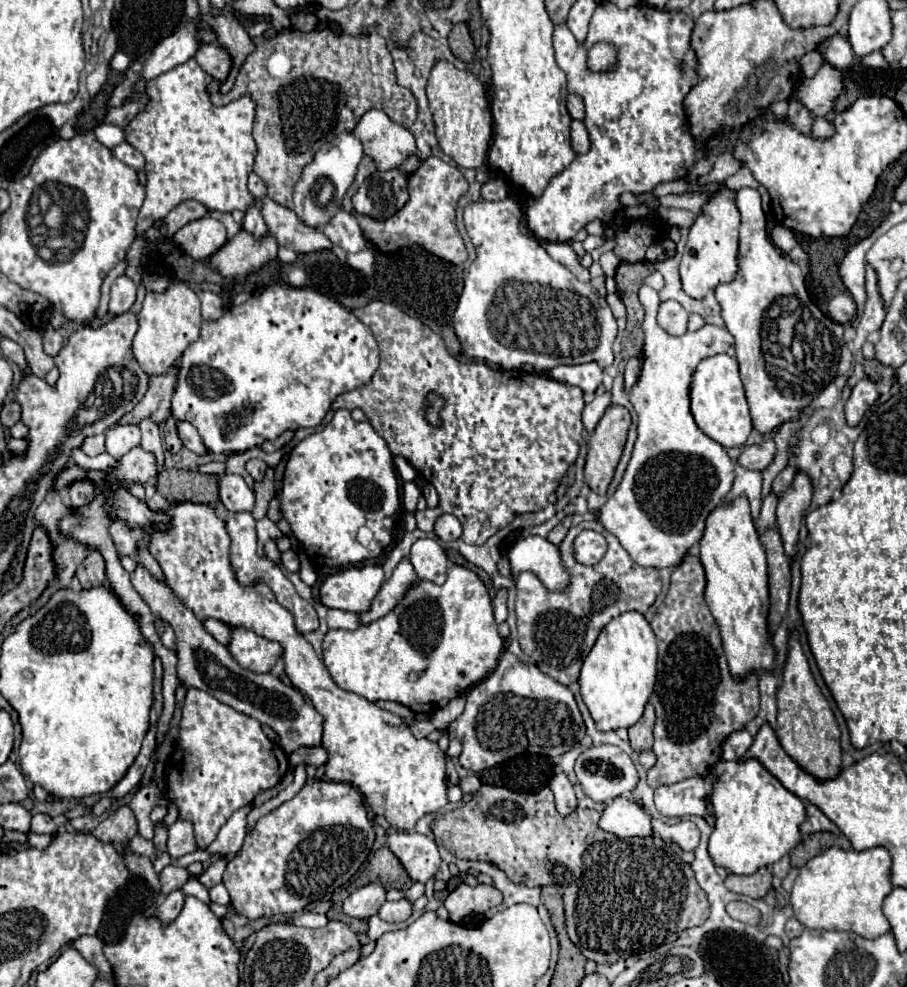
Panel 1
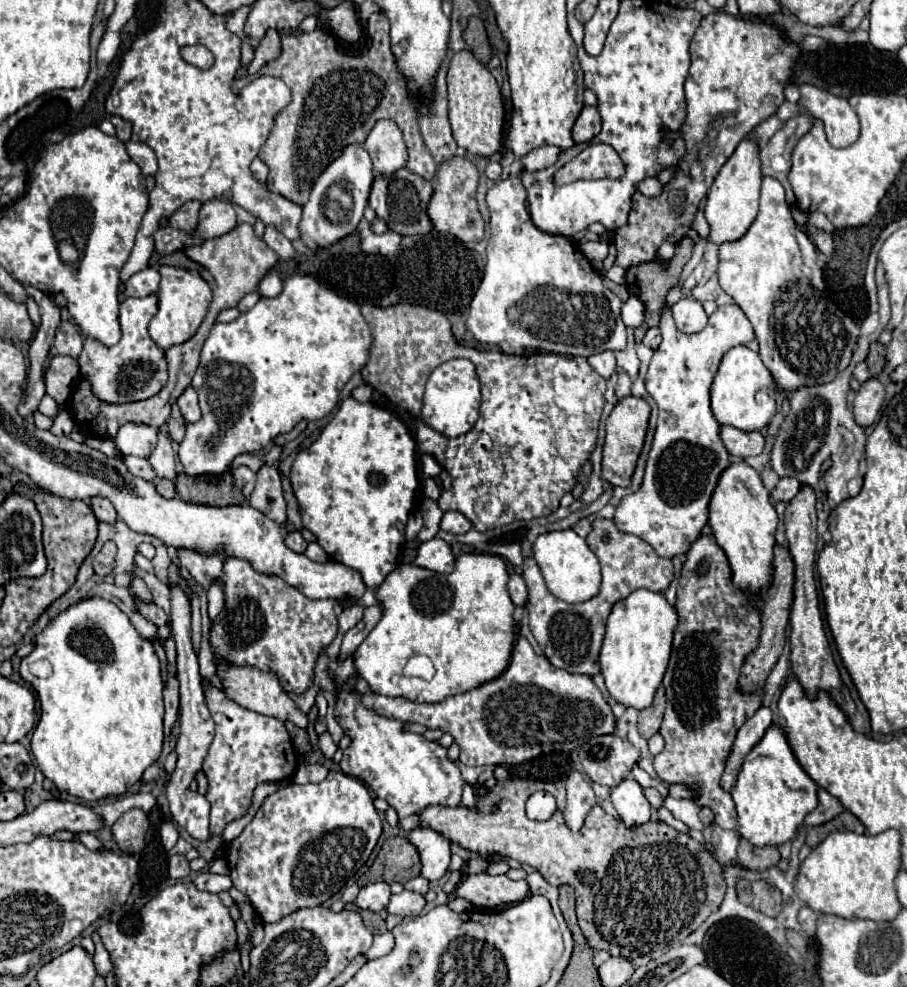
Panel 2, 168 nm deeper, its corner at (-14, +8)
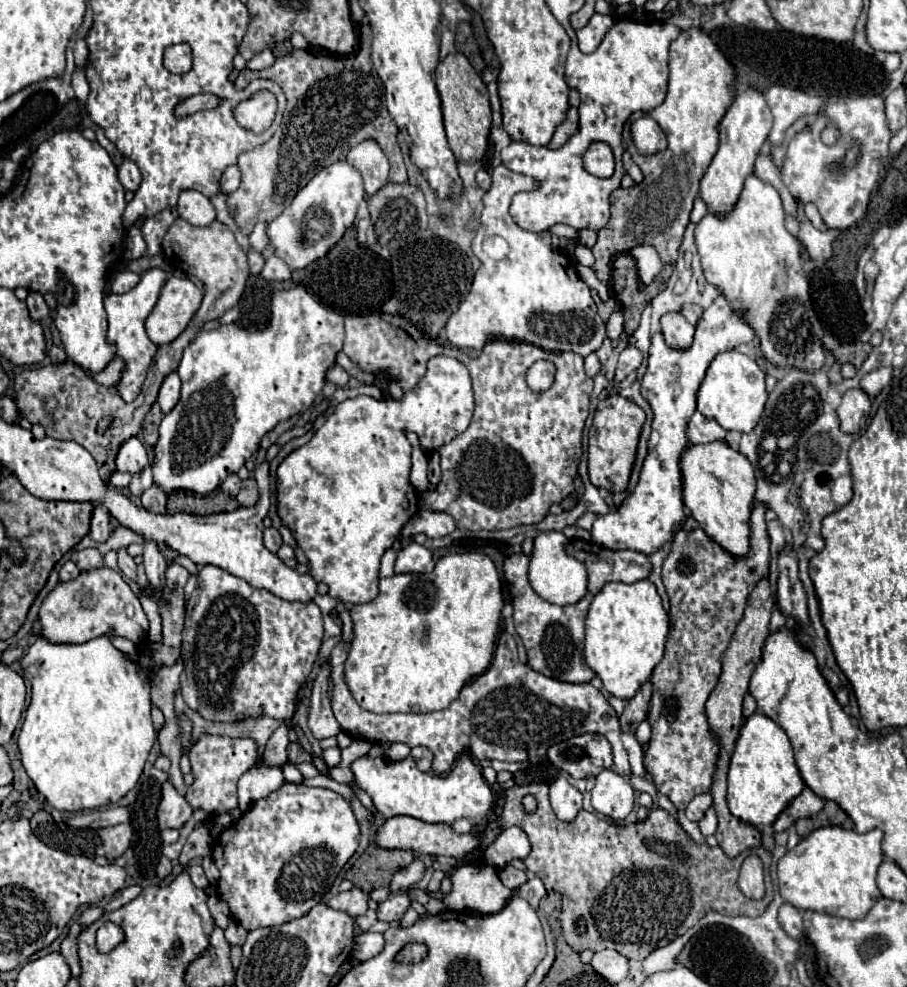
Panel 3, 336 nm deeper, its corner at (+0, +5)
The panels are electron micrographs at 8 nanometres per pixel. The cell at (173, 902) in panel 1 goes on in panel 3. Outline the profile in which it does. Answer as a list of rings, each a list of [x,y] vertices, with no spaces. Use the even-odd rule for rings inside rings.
[[[191,865],[191,867],[187,869],[187,873],[189,873],[189,877],[191,877],[191,881],[193,881],[193,885],[195,885],[195,887],[205,889],[205,887],[209,885],[209,881],[207,881],[207,877],[205,877],[205,873],[203,873],[203,867],[201,867],[201,865]]]

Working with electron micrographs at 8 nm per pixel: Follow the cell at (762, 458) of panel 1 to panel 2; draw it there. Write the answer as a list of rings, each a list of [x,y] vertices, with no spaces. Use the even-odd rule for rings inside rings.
[[[721,426],[719,434],[721,434],[723,446],[727,448],[727,452],[741,460],[761,454],[765,446],[765,438],[761,436],[761,432],[743,432],[733,426]]]

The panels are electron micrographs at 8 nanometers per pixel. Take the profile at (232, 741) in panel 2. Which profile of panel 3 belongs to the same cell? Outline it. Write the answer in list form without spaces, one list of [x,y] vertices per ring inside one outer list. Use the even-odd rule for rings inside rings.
[[[203,733],[189,753],[195,783],[187,789],[185,799],[193,809],[201,809],[207,815],[231,813],[237,807],[237,781],[239,777],[257,765],[259,753],[253,737],[229,737]]]

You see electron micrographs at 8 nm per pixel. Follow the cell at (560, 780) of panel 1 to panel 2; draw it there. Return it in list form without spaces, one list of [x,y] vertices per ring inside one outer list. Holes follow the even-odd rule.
[[[571,772],[567,778],[567,806],[563,810],[563,818],[567,826],[573,832],[579,832],[585,822],[585,816],[595,804],[597,800],[591,782],[583,778],[579,772]]]

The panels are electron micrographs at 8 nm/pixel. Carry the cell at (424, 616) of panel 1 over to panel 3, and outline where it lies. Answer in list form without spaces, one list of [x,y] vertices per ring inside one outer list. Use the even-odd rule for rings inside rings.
[[[455,553],[455,555],[445,555],[437,561],[433,573],[417,575],[417,573],[401,573],[393,575],[387,579],[381,579],[379,583],[379,595],[369,601],[369,603],[359,603],[353,605],[351,609],[351,619],[353,619],[353,633],[355,639],[351,643],[349,657],[345,661],[345,681],[355,697],[355,701],[373,713],[429,713],[429,711],[439,711],[449,707],[453,699],[457,699],[461,687],[469,681],[481,675],[485,667],[489,667],[493,651],[495,651],[495,641],[497,641],[497,631],[499,631],[499,621],[501,621],[501,609],[503,609],[503,593],[501,593],[501,581],[499,573],[493,565],[493,561],[485,553]]]

